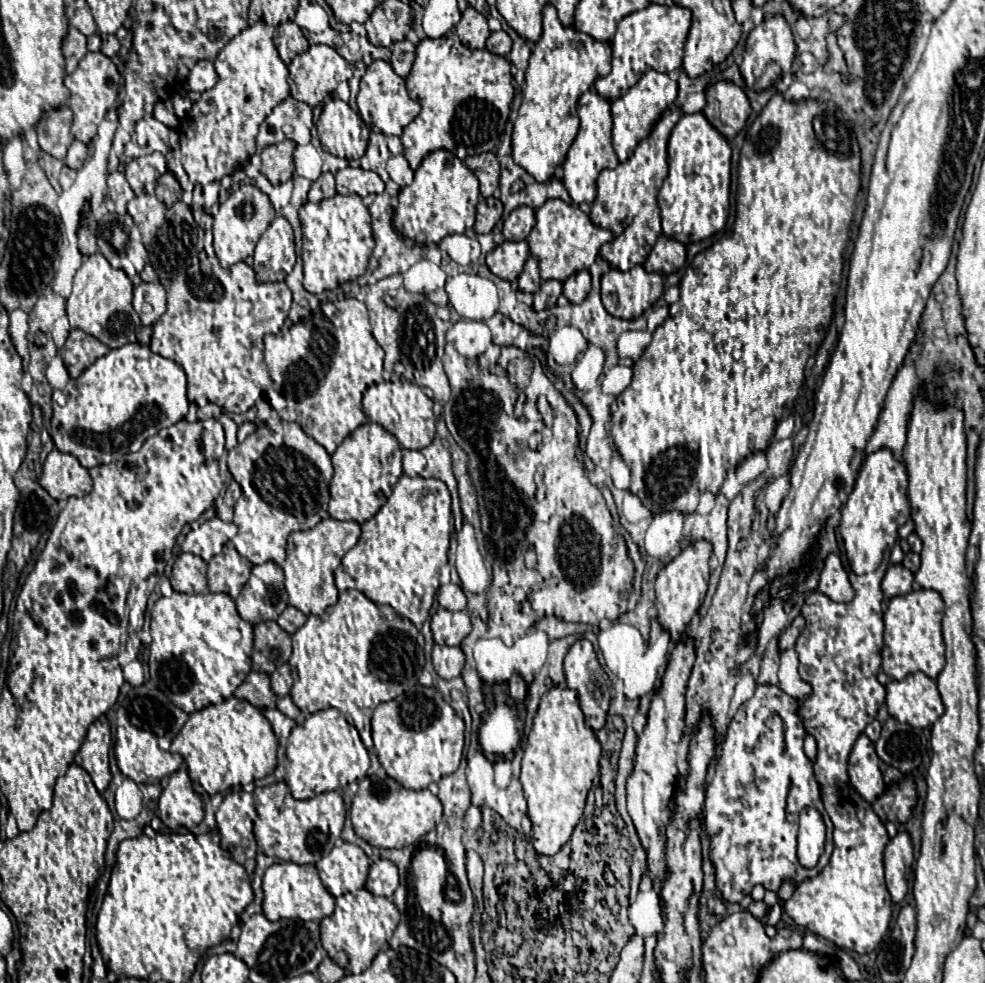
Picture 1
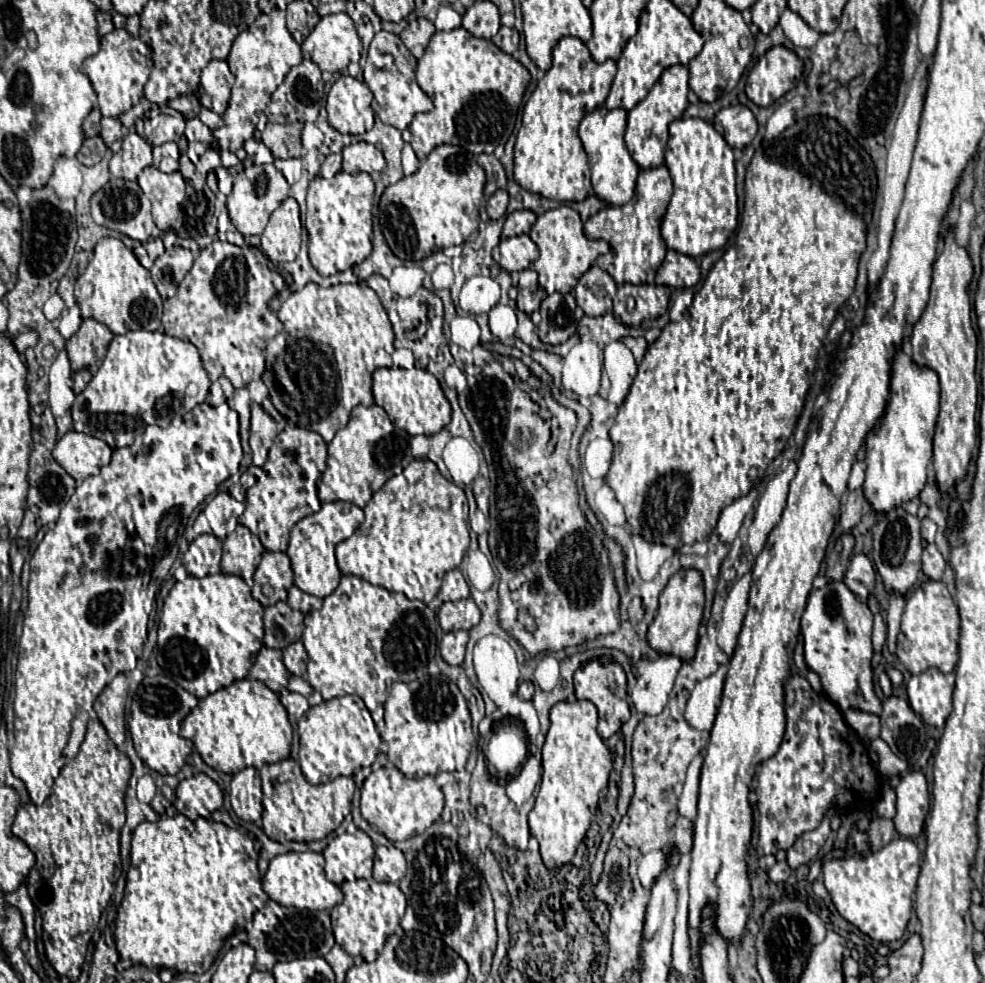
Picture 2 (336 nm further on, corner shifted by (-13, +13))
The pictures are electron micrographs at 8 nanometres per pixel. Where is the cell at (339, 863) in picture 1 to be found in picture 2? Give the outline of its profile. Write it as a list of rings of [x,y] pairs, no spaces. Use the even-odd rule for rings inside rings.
[[[357,829],[357,833],[343,833],[329,841],[323,849],[325,857],[325,873],[327,879],[335,885],[341,885],[347,879],[347,873],[353,877],[371,879],[375,845],[367,833]]]

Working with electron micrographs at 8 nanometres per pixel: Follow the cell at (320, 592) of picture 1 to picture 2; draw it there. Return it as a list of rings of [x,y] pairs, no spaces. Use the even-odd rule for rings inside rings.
[[[333,501],[323,503],[321,509],[301,521],[291,529],[291,539],[287,547],[287,557],[291,559],[291,567],[295,573],[295,585],[315,597],[331,595],[341,579],[341,571],[335,561],[335,545],[353,535],[353,531],[363,523],[363,509],[347,503],[347,501]]]

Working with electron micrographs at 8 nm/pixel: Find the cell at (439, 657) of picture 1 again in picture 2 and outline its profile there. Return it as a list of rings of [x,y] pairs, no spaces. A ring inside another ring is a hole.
[[[451,631],[445,633],[439,645],[441,657],[445,663],[449,665],[461,665],[463,663],[463,655],[465,655],[465,645],[467,645],[467,631]]]

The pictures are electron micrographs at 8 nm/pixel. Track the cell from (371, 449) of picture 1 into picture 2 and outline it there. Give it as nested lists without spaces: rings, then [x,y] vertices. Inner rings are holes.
[[[357,405],[351,411],[349,423],[337,431],[333,441],[327,445],[327,467],[321,473],[317,495],[321,501],[349,501],[357,507],[365,507],[373,493],[377,493],[387,479],[401,473],[411,461],[409,433],[395,435],[395,427],[387,413],[379,405]]]

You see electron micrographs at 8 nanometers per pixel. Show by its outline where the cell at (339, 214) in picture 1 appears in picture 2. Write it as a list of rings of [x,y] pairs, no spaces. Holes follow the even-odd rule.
[[[339,171],[331,179],[317,177],[307,191],[307,219],[309,231],[309,259],[313,267],[329,277],[337,271],[351,269],[371,253],[371,207],[373,207],[373,181],[367,173],[349,175]]]

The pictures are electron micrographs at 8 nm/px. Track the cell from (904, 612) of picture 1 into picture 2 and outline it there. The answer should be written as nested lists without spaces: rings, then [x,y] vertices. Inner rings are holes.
[[[927,581],[915,589],[905,603],[901,633],[897,637],[897,657],[909,673],[919,675],[929,667],[937,667],[943,673],[951,673],[959,661],[959,611],[953,595],[943,581]]]

